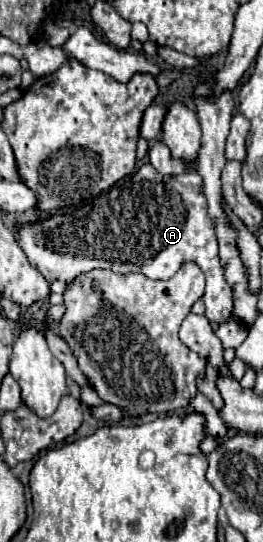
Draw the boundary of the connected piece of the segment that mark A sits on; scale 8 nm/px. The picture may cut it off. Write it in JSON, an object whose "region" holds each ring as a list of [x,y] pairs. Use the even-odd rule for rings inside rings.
{"region":[[[144,164],[126,180],[120,180],[92,202],[72,214],[54,214],[16,228],[16,242],[30,264],[48,280],[70,282],[92,268],[108,268],[120,274],[142,272],[152,280],[174,276],[184,260],[196,262],[206,274],[206,318],[226,322],[233,316],[233,294],[218,262],[214,226],[206,218],[206,198],[198,172],[164,176],[154,166]]]}

